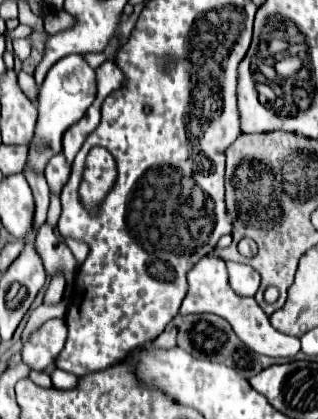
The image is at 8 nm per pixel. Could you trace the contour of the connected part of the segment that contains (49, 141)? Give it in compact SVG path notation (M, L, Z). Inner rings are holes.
M69 54L65 60L59 60L53 66L53 72L45 78L45 84L41 84L39 92L39 118L37 118L37 128L35 136L29 144L29 156L27 162L33 160L37 168L45 168L49 156L55 156L61 150L61 136L63 132L81 120L85 110L93 104L93 98L97 96L97 74L95 70L87 64L83 54Z

